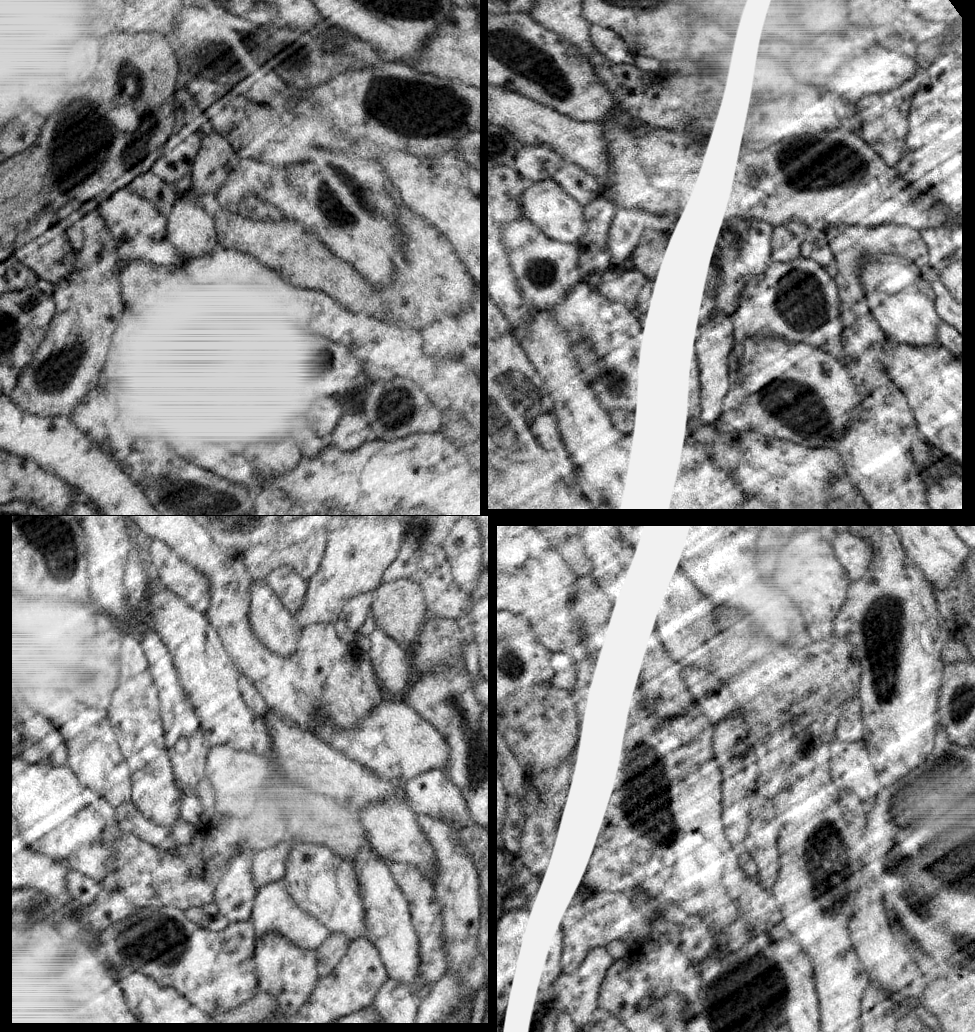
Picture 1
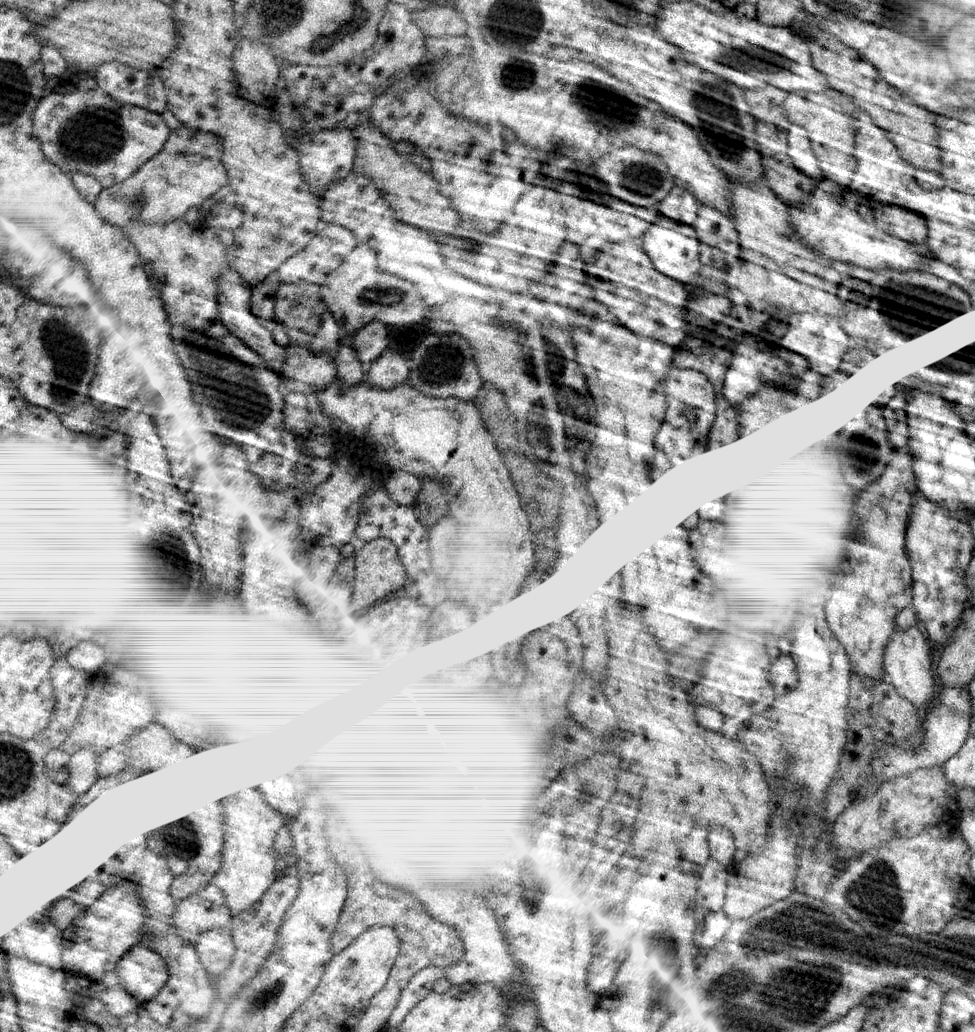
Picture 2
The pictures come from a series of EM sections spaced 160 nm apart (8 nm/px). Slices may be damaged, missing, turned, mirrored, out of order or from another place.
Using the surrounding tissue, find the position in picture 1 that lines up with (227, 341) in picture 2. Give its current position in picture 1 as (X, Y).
(188, 472)

